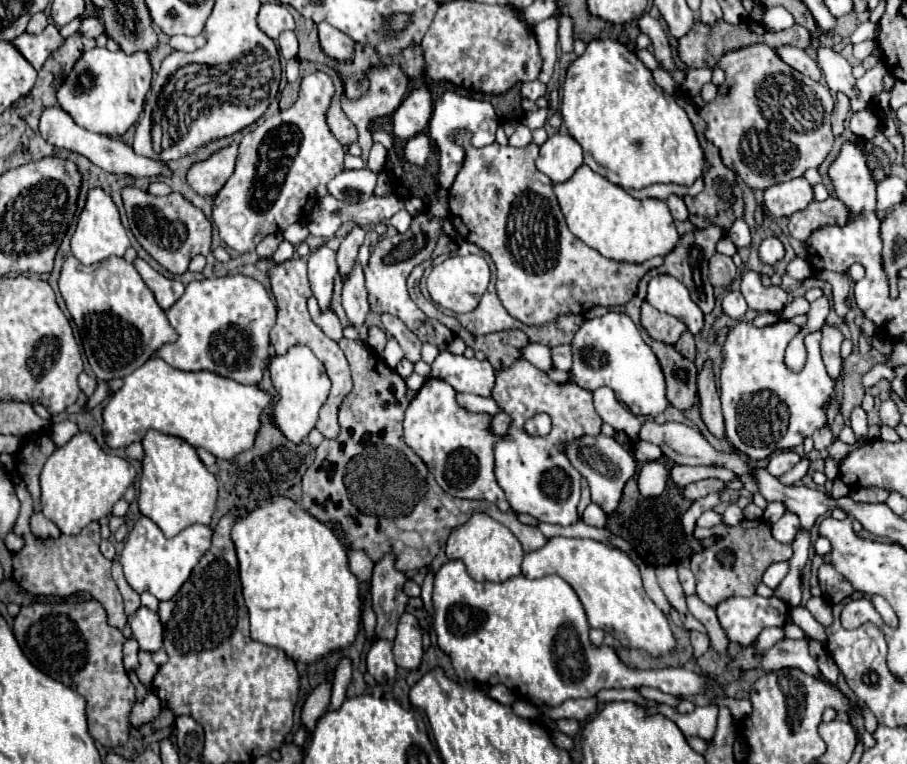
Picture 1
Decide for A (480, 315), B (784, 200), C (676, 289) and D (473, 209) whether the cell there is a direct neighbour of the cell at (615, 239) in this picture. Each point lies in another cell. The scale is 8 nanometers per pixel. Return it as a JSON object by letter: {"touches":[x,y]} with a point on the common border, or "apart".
{"A":"apart","B":"apart","C":"apart","D":{"touches":[589,245]}}

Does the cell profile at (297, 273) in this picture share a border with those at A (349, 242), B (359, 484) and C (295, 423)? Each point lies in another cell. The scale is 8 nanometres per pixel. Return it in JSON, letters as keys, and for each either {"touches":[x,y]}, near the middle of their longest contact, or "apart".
{"A":"apart","B":{"touches":[346,395]},"C":{"touches":[322,364]}}

